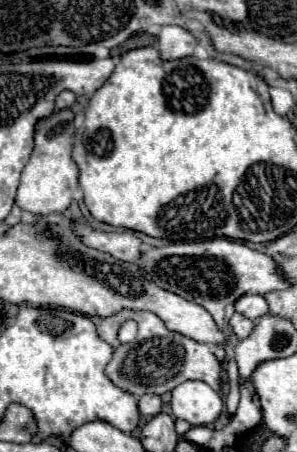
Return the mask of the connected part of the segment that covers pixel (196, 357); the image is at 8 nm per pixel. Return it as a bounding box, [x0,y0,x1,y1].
[97,309,223,397]

